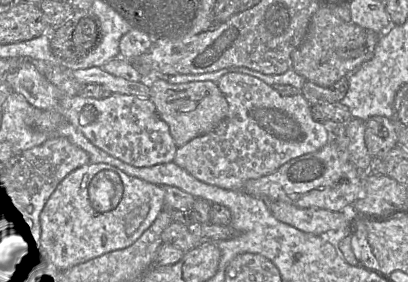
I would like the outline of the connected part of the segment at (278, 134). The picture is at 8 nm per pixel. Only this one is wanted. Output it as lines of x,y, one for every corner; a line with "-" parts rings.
227,73
217,86
228,103
224,120
211,132
177,148
174,163
199,181
226,190
241,190
251,179
266,176
288,161
320,150
329,142
323,123
316,121
302,94
281,95
262,80

